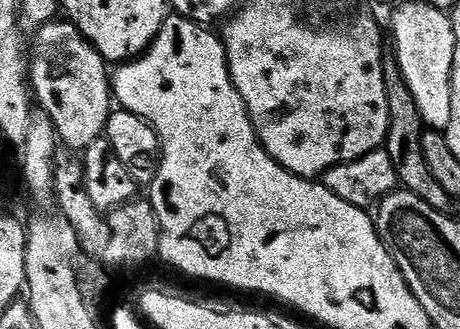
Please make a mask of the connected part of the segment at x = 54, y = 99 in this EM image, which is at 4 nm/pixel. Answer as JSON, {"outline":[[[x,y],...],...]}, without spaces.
{"outline":[[[67,19],[47,22],[33,34],[32,41],[35,42],[31,45],[31,55],[29,51],[30,92],[38,108],[53,119],[60,142],[66,148],[68,145],[71,149],[85,151],[97,138],[104,136],[113,112],[108,62]]]}

